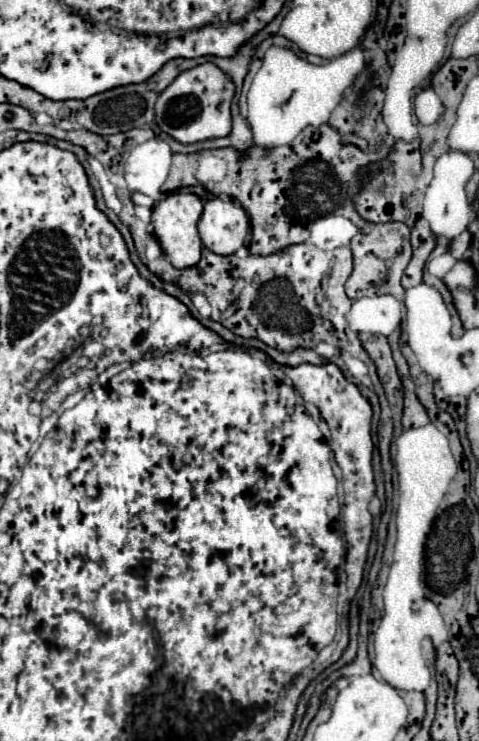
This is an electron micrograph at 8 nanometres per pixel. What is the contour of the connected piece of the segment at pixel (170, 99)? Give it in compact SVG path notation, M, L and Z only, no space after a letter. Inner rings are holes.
M206 62L192 70L182 72L156 100L156 122L182 144L196 144L212 138L224 138L232 132L232 98L236 86L234 82L214 64Z

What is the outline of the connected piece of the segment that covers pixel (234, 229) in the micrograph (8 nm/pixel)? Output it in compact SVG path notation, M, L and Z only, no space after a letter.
M216 196L204 204L198 232L208 250L220 256L230 256L246 244L250 220L238 202Z

